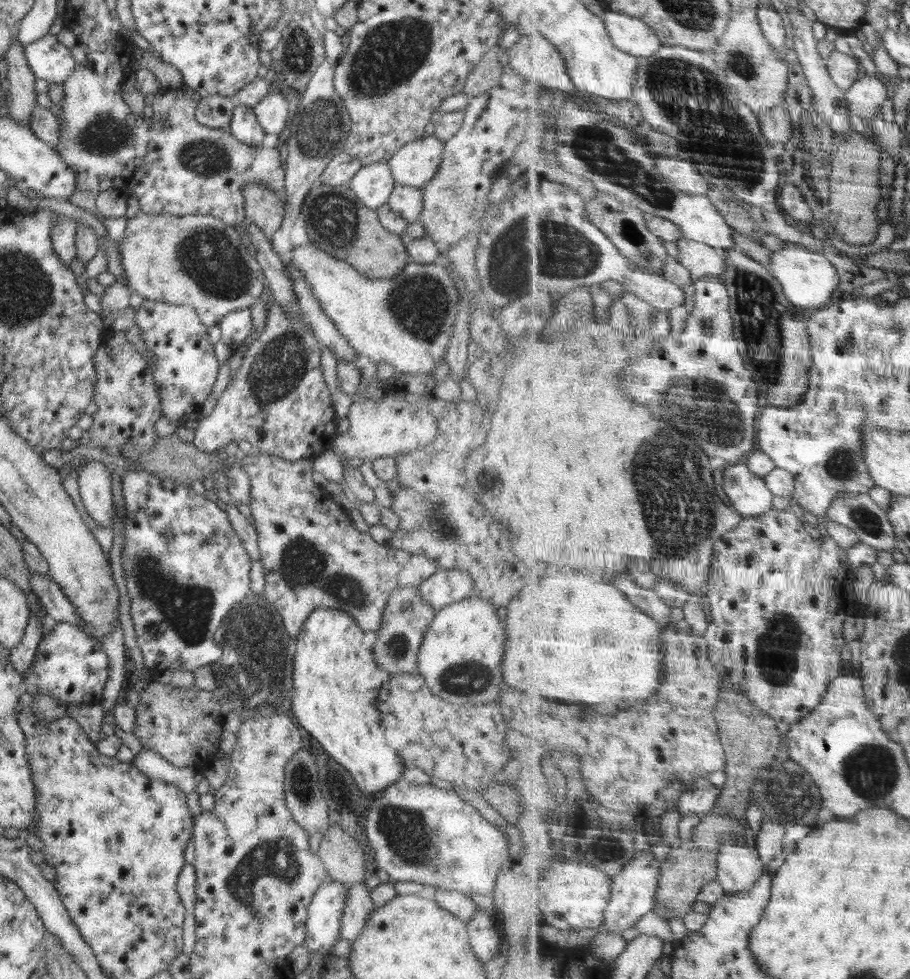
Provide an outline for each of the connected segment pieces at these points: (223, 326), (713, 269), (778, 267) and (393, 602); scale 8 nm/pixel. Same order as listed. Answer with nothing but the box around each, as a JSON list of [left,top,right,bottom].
[[217,309,252,352],[677,237,726,282],[767,242,842,309],[373,585,437,675]]

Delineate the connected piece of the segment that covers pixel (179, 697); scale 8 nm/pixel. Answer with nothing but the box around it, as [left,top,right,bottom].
[132,682,225,772]

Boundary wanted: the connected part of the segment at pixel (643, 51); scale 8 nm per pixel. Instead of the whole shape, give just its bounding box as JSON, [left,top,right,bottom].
[604,10,665,58]

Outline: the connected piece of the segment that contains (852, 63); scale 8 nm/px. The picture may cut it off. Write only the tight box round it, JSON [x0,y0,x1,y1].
[828,51,863,92]

